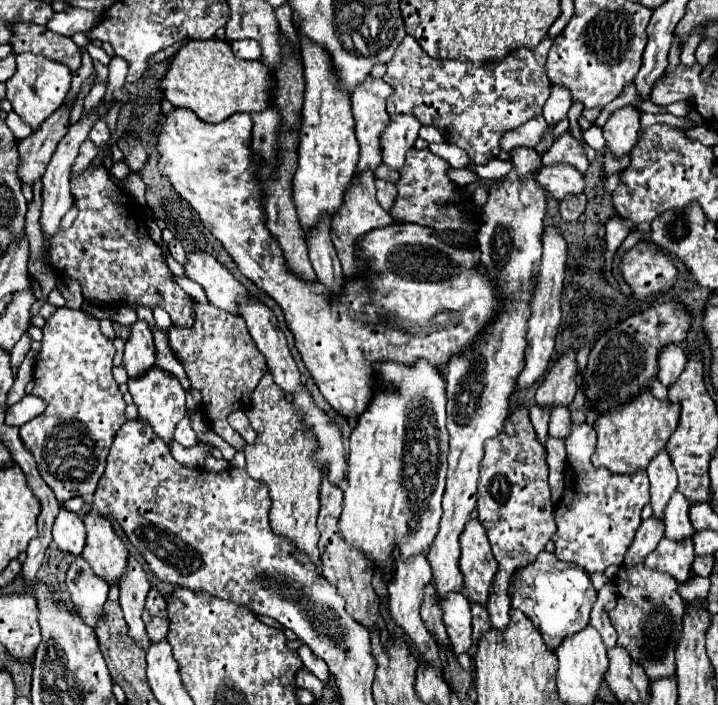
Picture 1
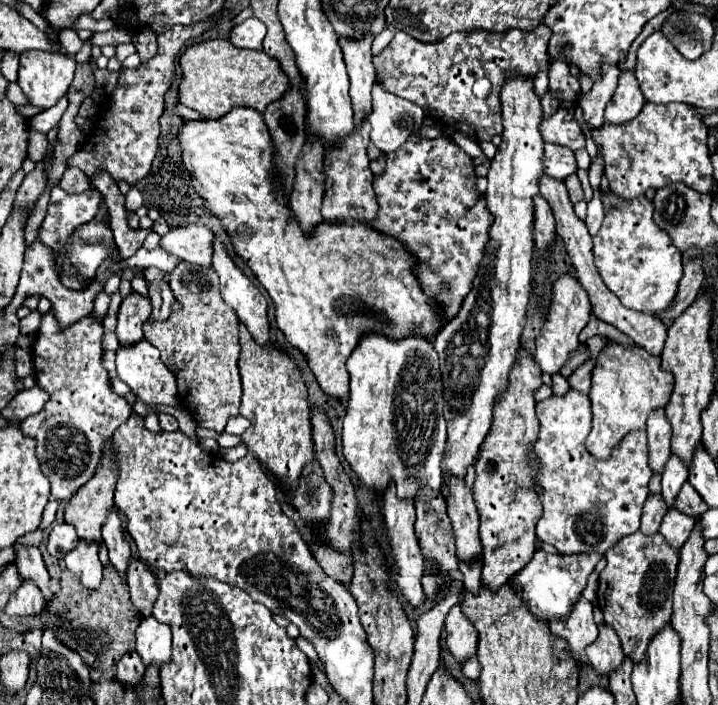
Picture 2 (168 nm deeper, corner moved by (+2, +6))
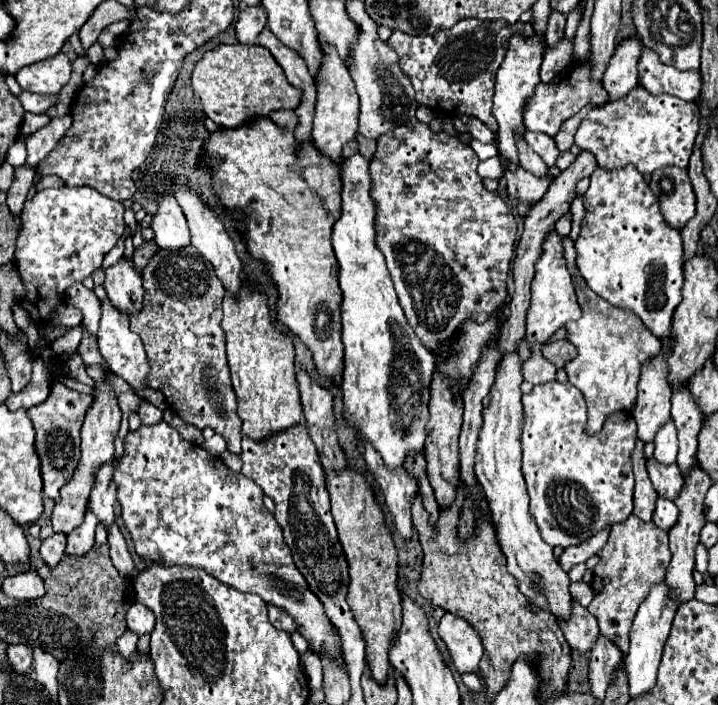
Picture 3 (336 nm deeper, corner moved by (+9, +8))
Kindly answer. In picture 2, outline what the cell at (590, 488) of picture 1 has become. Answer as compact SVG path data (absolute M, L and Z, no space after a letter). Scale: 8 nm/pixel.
M567 390L565 396L553 394L553 396L549 396L547 400L537 402L537 404L535 404L535 412L537 412L537 418L539 418L539 434L537 434L537 440L533 442L533 454L535 454L535 456L531 456L531 462L533 462L533 458L537 458L537 466L531 464L531 468L533 468L533 478L535 478L535 490L537 490L537 494L539 494L539 498L541 498L541 504L543 504L543 516L541 516L539 522L537 522L537 538L539 538L541 542L547 542L547 544L555 546L561 554L579 554L579 552L599 552L599 554L605 554L611 546L615 546L615 542L619 542L619 538L623 538L623 536L627 536L627 534L635 534L635 532L639 530L641 508L643 508L643 504L645 504L645 500L647 500L647 496L649 496L647 484L649 484L649 478L651 478L651 474L653 474L653 470L649 468L647 434L645 434L643 430L631 430L631 432L613 448L613 452L611 452L611 456L609 456L607 460L599 460L599 458L595 458L593 454L589 454L587 448L585 448L585 438L587 438L587 434L591 432L591 402L589 402L589 396L587 396L587 394L577 392L577 390Z

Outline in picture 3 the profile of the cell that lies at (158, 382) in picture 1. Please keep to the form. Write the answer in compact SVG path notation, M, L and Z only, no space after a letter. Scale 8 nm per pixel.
M108 300L102 304L98 346L100 346L100 354L104 356L104 360L108 362L108 366L112 368L114 374L122 376L136 390L148 390L148 358L146 358L146 352L144 352L144 344L142 344L140 336L136 336L128 328L128 316L118 312L116 308L112 308Z

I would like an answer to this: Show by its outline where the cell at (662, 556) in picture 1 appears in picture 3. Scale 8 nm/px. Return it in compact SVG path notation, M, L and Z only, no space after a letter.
M658 498L656 502L656 510L654 510L654 518L652 522L662 528L662 530L670 530L678 520L678 508L672 500L664 500L664 498Z

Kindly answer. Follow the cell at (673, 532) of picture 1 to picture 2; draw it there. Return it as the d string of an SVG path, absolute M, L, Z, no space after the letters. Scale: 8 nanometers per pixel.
M671 452L669 460L665 464L665 470L661 474L661 478L663 478L661 480L661 486L663 486L661 494L663 494L663 498L665 498L665 502L667 502L669 508L673 508L675 494L679 492L679 486L683 486L683 482L687 480L687 474L689 474L689 470L683 464L683 460L677 454Z

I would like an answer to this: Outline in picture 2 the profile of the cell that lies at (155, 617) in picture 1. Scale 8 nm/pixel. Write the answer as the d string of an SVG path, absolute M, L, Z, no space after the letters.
M129 560L127 566L127 584L131 592L131 600L143 616L151 616L151 606L155 602L157 580L151 570L141 560Z

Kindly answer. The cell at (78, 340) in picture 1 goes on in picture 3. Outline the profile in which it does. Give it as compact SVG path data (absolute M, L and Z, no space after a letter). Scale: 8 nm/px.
M52 380L50 396L28 410L28 418L34 424L36 430L36 452L42 464L42 478L44 478L44 496L58 500L60 488L72 478L74 470L78 468L80 462L80 428L84 424L86 408L92 406L92 396L90 394L80 394L68 386L64 386L60 380Z

